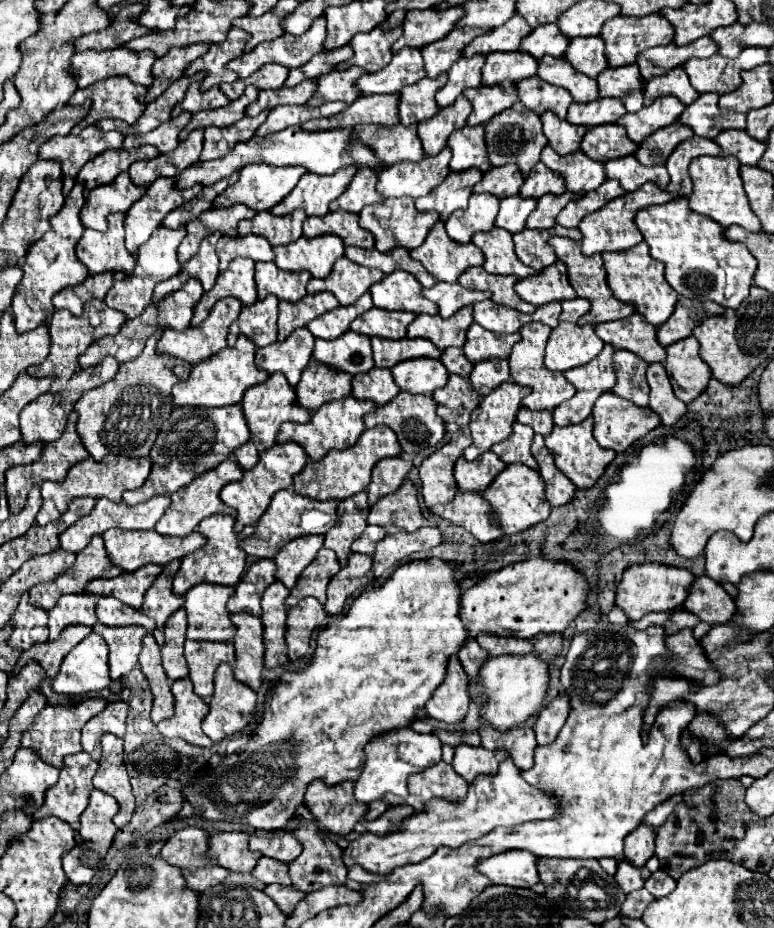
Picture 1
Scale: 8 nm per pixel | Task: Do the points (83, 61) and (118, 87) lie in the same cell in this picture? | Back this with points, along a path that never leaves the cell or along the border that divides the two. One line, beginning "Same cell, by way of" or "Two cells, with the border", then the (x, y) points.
Two cells, with the border (78, 89), (87, 88), (92, 84), (100, 83), (113, 77), (126, 77), (134, 84), (141, 84), (147, 87)

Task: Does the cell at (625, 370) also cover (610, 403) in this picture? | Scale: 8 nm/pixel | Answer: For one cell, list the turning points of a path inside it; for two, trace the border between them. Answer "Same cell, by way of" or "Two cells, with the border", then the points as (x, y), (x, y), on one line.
Two cells, with the border (612, 391), (614, 392), (614, 394), (620, 396), (620, 398), (625, 398), (626, 400), (633, 402), (634, 404), (636, 404), (636, 406), (647, 407)

